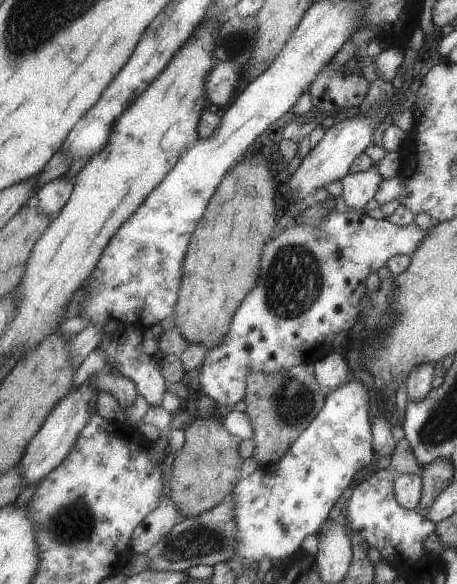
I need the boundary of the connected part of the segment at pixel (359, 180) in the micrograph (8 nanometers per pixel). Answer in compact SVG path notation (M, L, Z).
M378 164L372 166L368 172L352 173L344 176L342 180L342 197L349 209L365 211L364 206L375 200L378 188L382 183L382 174L378 170Z

